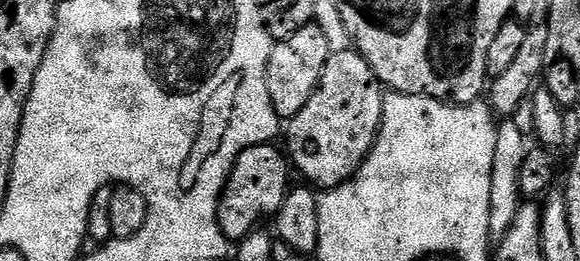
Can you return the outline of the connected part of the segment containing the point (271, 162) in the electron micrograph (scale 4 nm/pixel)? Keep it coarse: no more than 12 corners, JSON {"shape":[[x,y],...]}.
{"shape":[[277,146],[244,149],[218,202],[228,241],[277,216],[292,163]]}

